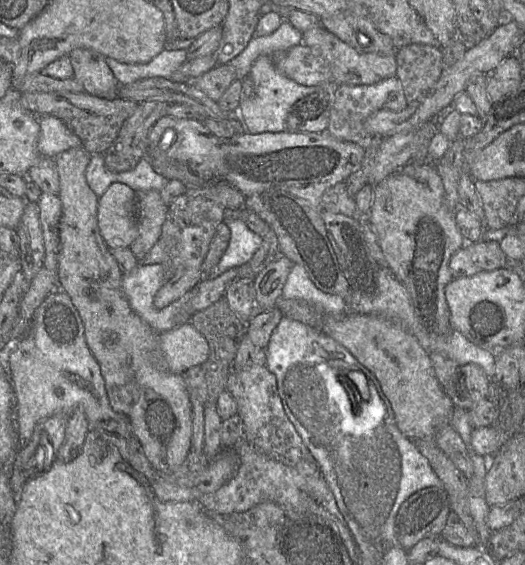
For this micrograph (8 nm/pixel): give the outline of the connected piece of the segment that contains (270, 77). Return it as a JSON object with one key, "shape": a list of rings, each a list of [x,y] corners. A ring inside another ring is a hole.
{"shape":[[[260,56],[253,63],[250,76],[254,83],[254,94],[252,97],[242,98],[238,109],[248,132],[252,134],[286,131],[286,118],[291,106],[319,89],[318,86],[301,85],[281,74],[267,56]]]}

